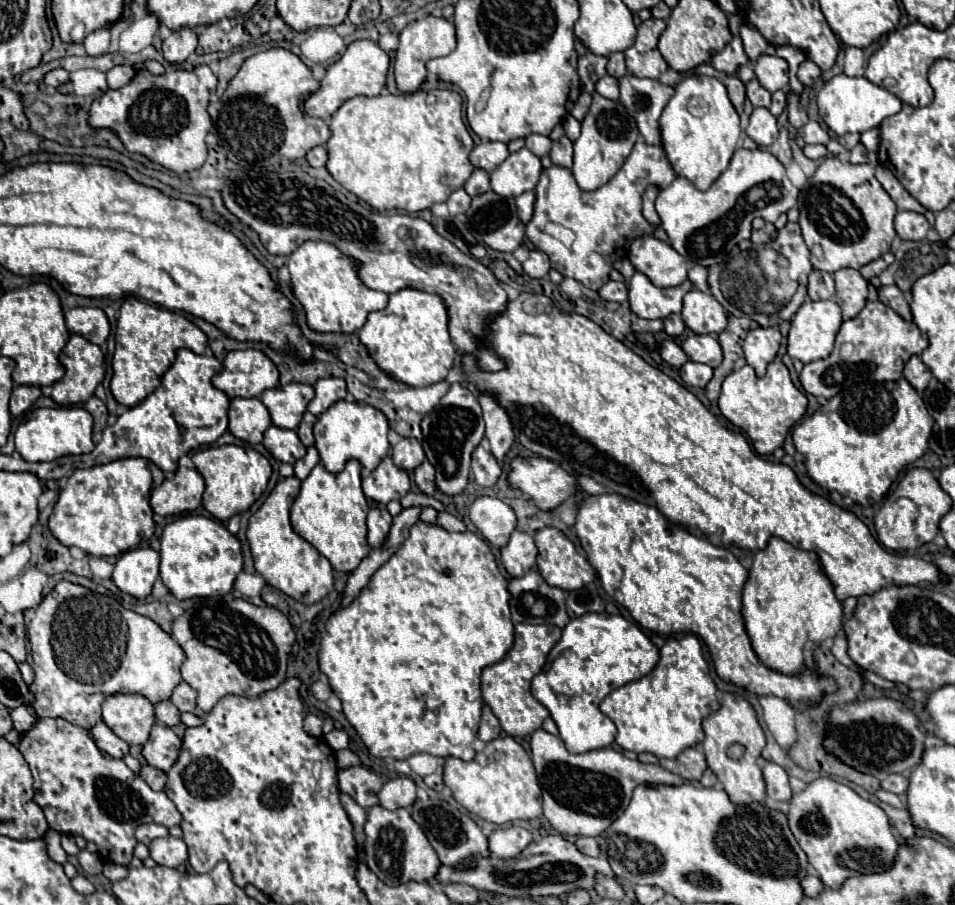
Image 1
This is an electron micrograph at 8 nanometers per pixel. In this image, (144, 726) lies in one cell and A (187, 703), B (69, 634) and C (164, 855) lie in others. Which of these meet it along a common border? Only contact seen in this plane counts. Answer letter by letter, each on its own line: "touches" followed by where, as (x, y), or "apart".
A: apart
B: touches (123, 693)
C: apart

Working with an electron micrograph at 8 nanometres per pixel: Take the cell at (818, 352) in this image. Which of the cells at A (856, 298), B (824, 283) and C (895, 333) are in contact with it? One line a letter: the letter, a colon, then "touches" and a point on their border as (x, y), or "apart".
A: touches (838, 307)
B: touches (819, 300)
C: touches (832, 348)

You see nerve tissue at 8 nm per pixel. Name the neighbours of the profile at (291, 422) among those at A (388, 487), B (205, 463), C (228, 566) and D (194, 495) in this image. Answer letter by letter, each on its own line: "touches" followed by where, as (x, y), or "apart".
A: apart
B: apart
C: apart
D: apart

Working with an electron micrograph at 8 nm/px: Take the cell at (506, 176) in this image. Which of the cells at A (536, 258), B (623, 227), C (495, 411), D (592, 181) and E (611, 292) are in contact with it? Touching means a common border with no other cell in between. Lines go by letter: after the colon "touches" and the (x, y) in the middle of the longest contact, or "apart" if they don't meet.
A: apart
B: touches (539, 180)
C: apart
D: apart
E: apart

